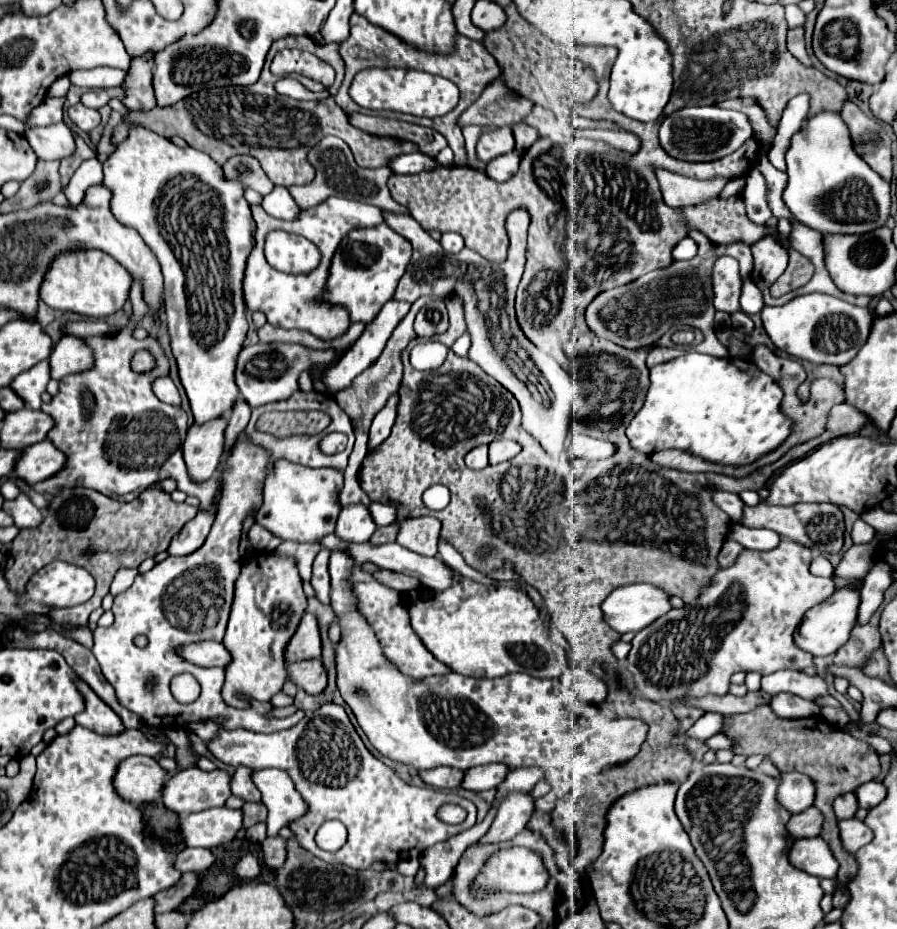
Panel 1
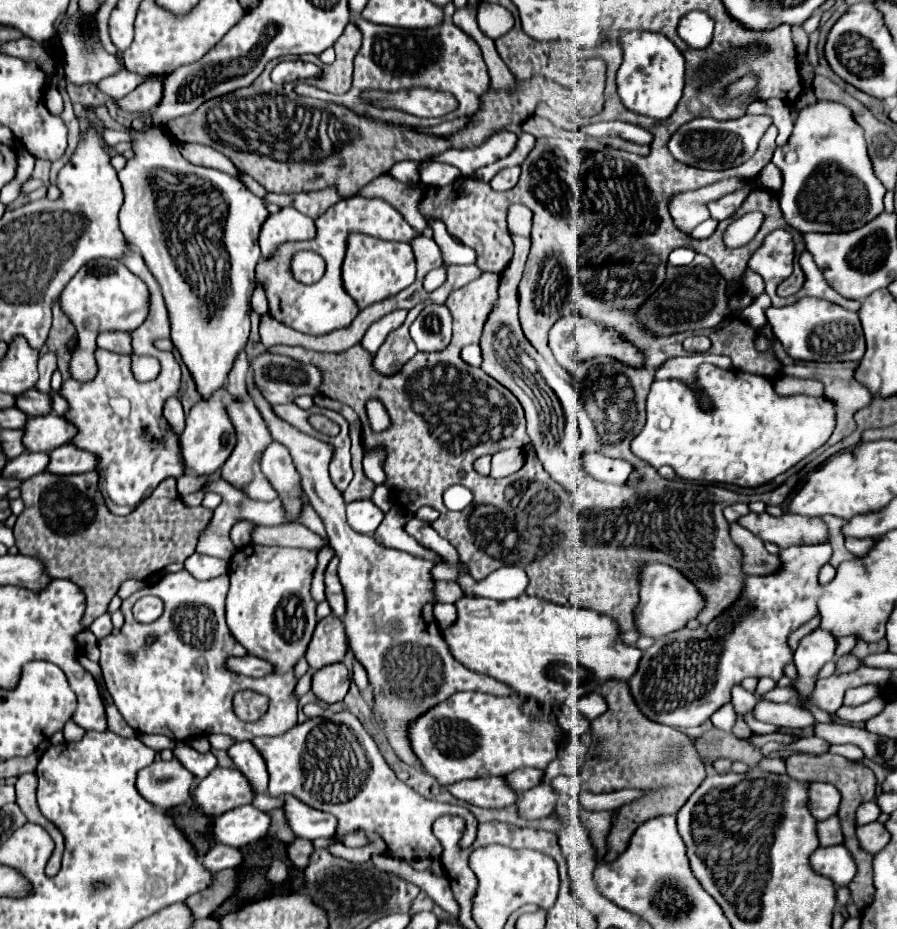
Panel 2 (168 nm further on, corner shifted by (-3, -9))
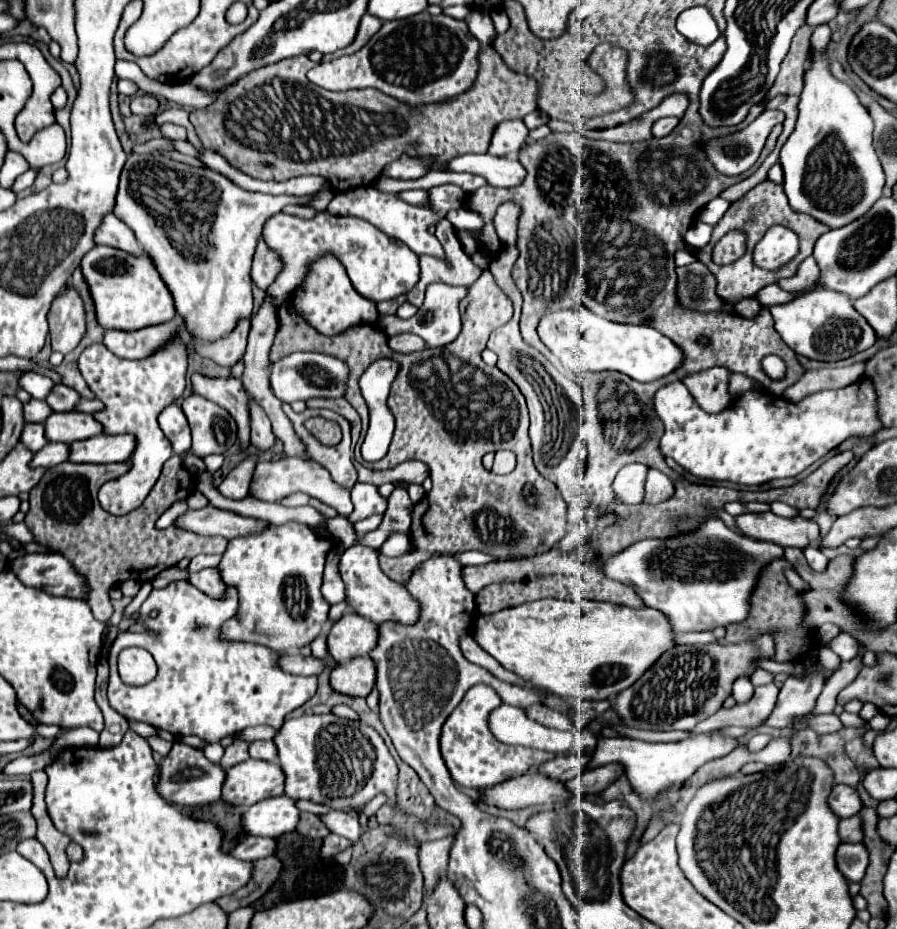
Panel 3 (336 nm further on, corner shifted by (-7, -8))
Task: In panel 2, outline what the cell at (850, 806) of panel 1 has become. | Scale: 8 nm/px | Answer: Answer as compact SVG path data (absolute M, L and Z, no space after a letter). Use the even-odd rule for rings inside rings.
M874 800L864 802L864 804L858 808L858 812L856 812L856 818L858 818L858 824L860 824L860 826L862 826L862 824L876 822L878 816L880 816L880 808L878 808L878 804L876 804Z

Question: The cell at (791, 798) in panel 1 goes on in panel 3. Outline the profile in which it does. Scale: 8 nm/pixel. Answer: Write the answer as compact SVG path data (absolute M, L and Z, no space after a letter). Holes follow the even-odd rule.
M834 785L830 795L828 795L828 805L830 809L834 811L836 817L852 817L860 811L860 797L858 797L858 791L854 787L848 787L848 785Z

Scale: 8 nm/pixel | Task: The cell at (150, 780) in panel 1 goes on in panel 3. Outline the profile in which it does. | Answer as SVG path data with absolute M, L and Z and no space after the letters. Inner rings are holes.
M176 741L172 745L172 751L160 763L160 777L156 781L156 791L164 801L172 805L196 807L220 799L222 783L224 783L224 769L220 765L210 763L200 749Z

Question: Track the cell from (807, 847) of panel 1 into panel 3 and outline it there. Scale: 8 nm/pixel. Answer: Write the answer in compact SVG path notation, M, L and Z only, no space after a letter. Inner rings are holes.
M842 843L836 849L838 871L848 881L860 881L868 867L868 851L862 843Z

